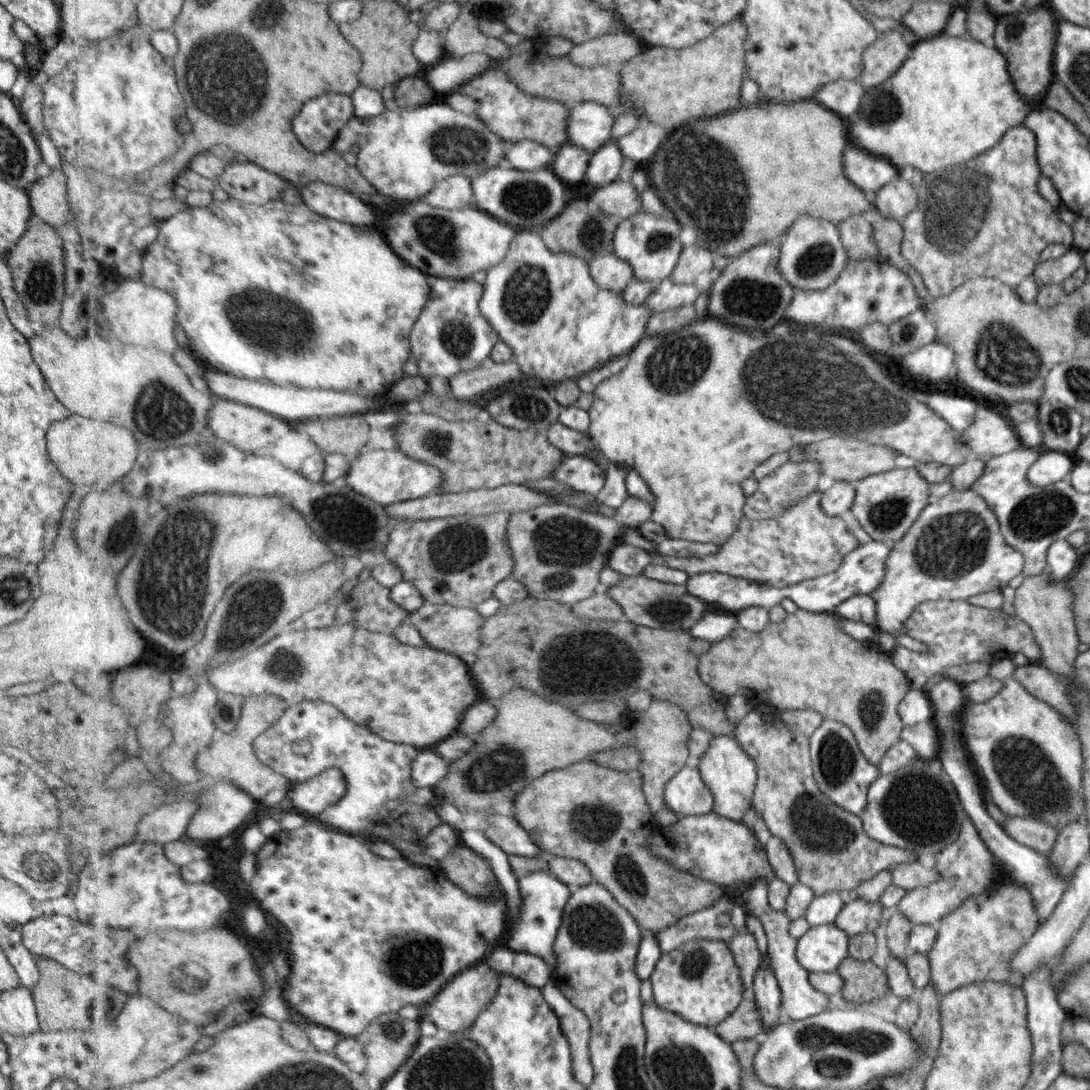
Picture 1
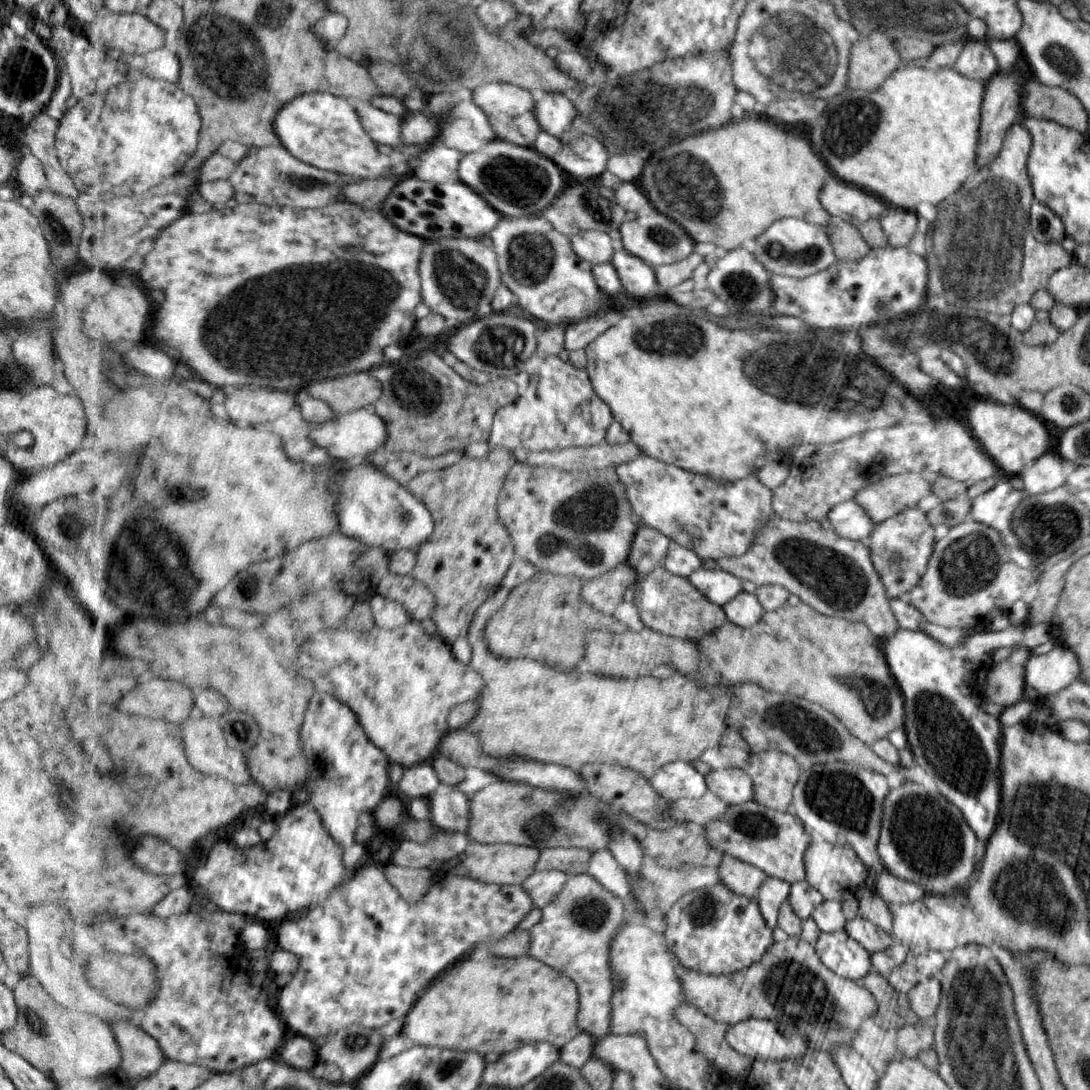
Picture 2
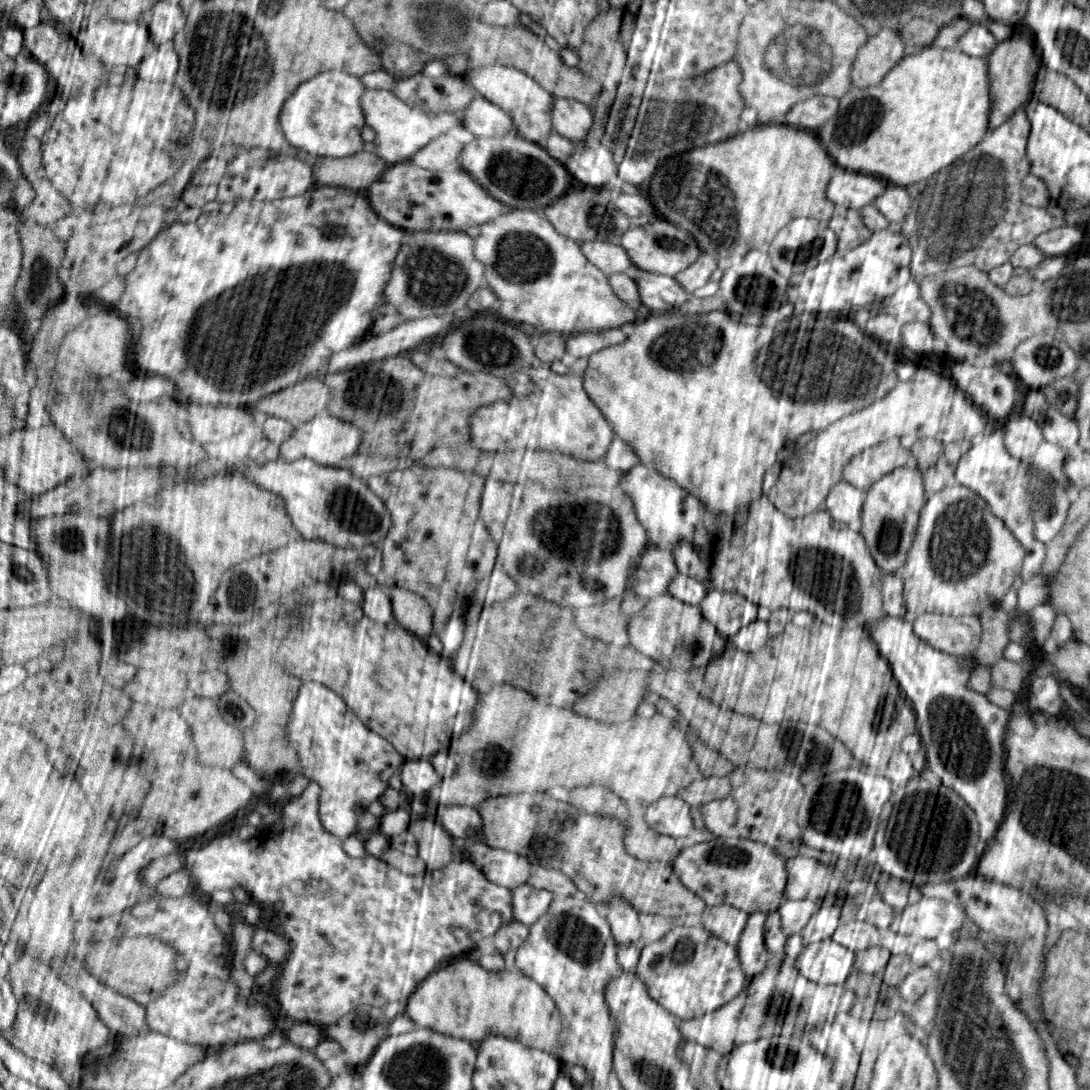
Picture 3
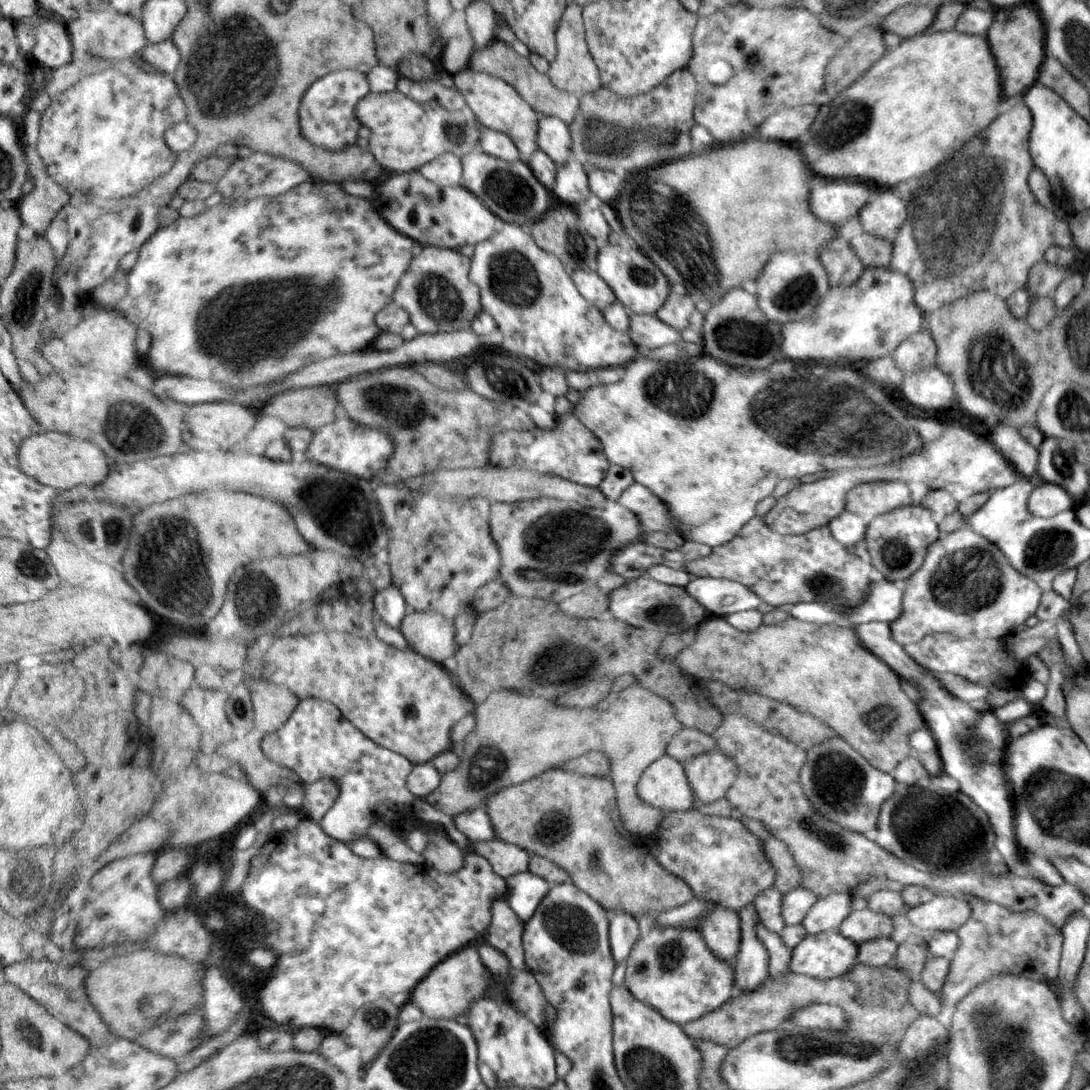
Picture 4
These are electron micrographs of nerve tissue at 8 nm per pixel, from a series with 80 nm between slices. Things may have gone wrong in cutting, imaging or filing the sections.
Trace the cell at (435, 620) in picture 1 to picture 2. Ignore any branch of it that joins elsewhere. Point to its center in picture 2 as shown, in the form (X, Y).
(420, 603)

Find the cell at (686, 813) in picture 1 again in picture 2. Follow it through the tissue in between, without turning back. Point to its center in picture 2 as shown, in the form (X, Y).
(677, 781)

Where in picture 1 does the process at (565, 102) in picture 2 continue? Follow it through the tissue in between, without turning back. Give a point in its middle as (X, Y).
(592, 124)

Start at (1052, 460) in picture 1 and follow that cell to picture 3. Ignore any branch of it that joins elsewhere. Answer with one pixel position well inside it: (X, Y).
(1022, 439)

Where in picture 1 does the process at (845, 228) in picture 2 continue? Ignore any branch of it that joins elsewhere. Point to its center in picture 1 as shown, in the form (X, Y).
(856, 235)

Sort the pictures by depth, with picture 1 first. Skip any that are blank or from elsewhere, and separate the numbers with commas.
1, 4, 3, 2

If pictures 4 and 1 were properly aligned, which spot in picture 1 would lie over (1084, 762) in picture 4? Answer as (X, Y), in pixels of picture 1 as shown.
(1054, 728)

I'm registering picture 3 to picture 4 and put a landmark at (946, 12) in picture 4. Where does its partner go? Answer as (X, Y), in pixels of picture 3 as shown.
(957, 26)

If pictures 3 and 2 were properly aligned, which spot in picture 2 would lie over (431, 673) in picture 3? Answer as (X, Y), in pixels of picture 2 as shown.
(441, 672)

